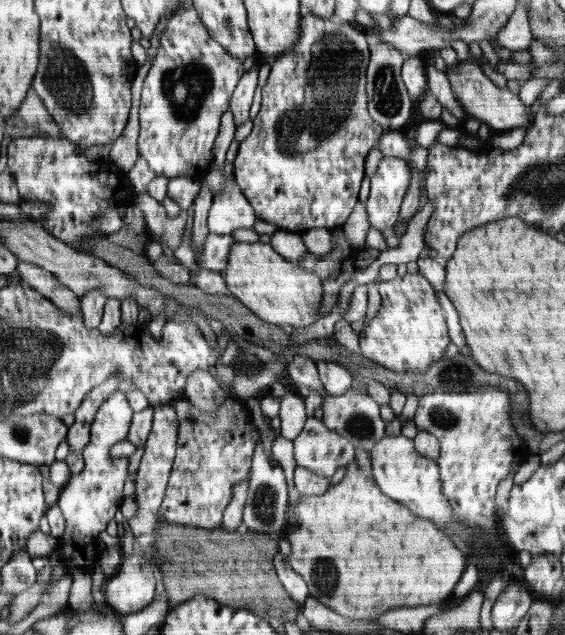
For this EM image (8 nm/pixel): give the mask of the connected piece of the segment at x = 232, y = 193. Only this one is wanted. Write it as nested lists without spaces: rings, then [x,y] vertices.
[[[236,182],[225,183],[225,189],[213,195],[208,210],[208,229],[217,235],[231,235],[240,228],[252,228],[256,222],[252,203],[242,194]]]

